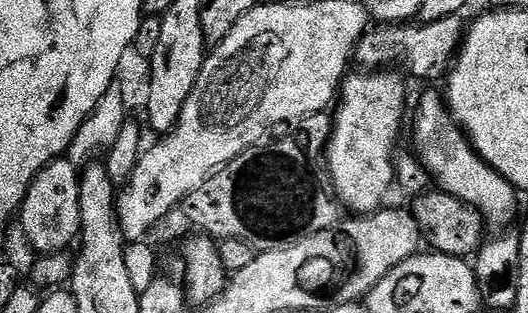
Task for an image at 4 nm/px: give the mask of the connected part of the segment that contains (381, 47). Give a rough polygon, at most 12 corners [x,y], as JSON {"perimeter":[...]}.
{"perimeter":[[462,16],[368,28],[353,61],[363,71],[403,64],[421,80],[450,70]]}

